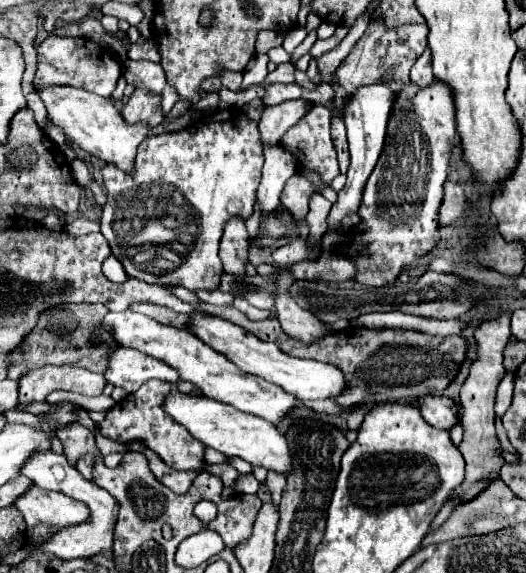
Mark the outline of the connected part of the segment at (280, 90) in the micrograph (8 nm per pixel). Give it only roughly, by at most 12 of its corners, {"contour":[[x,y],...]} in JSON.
{"contour":[[269,84],[263,102],[275,106],[301,98],[305,88],[293,84]]}

